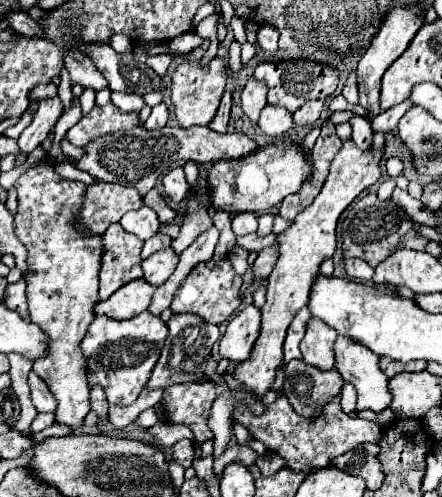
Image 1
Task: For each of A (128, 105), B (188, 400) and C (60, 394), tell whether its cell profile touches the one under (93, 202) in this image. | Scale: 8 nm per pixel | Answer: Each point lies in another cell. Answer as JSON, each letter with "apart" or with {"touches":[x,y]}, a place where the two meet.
{"A":"apart","B":"apart","C":{"touches":[81,205]}}

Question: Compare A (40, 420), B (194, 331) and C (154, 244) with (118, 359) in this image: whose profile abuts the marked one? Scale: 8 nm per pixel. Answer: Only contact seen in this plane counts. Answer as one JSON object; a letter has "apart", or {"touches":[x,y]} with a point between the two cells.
{"A":"apart","B":{"touches":[159,355]},"C":"apart"}

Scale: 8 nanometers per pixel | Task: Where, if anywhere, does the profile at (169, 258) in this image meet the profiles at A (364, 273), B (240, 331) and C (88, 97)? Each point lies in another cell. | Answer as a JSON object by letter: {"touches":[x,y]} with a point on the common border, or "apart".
{"A":"apart","B":"apart","C":"apart"}

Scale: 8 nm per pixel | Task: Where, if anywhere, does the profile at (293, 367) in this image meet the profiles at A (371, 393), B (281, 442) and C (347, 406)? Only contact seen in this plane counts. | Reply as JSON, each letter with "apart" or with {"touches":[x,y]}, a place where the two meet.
{"A":{"touches":[340,374]},"B":{"touches":[303,415]},"C":{"touches":[341,390]}}

